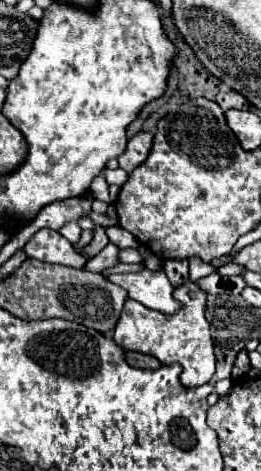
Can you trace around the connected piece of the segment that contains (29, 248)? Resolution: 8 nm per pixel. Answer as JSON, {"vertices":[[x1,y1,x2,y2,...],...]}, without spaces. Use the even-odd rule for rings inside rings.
{"vertices":[[41,229,37,231,25,245,27,257,45,261,45,263,59,263,59,265,69,265,69,267,79,267,83,269,87,259,75,251,75,247,59,233,53,229]]}

